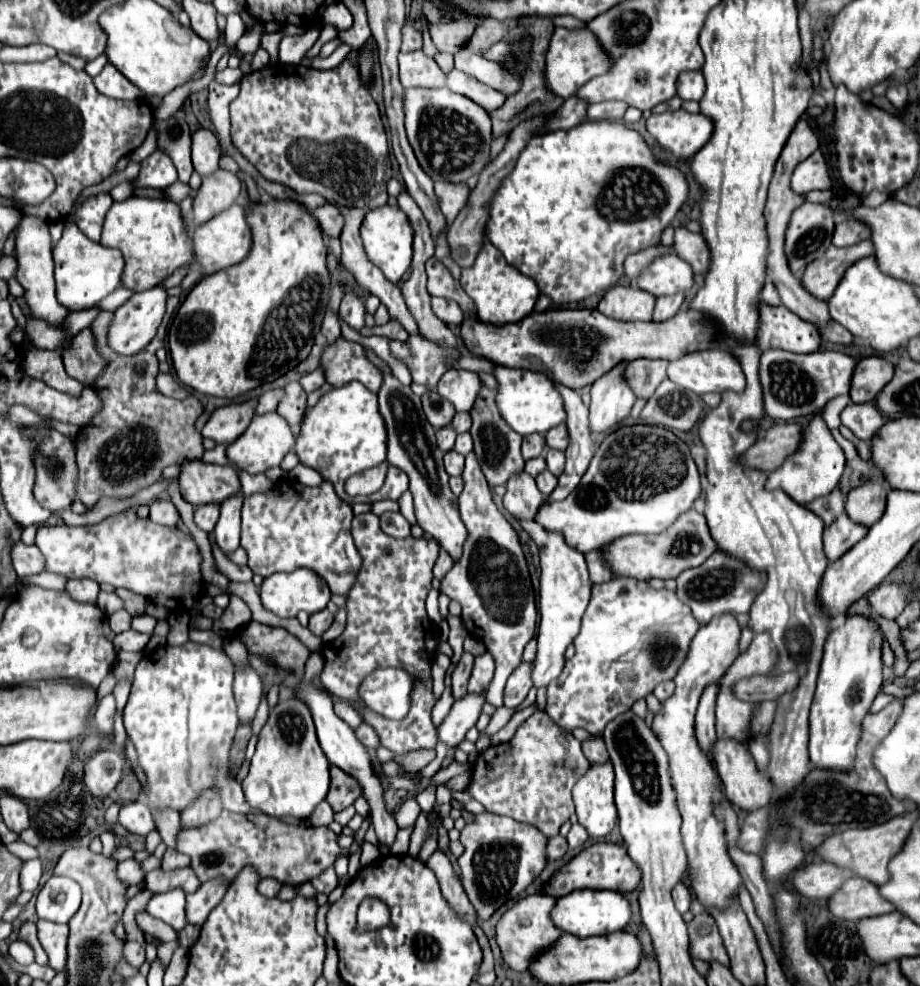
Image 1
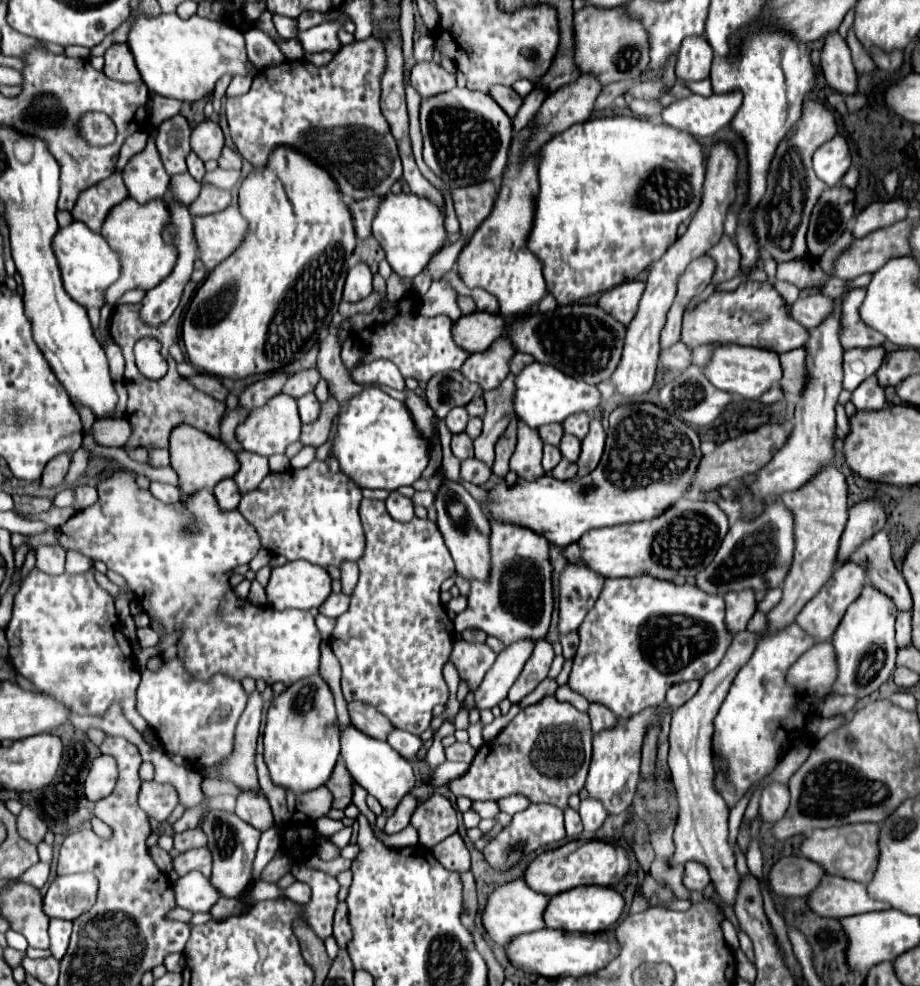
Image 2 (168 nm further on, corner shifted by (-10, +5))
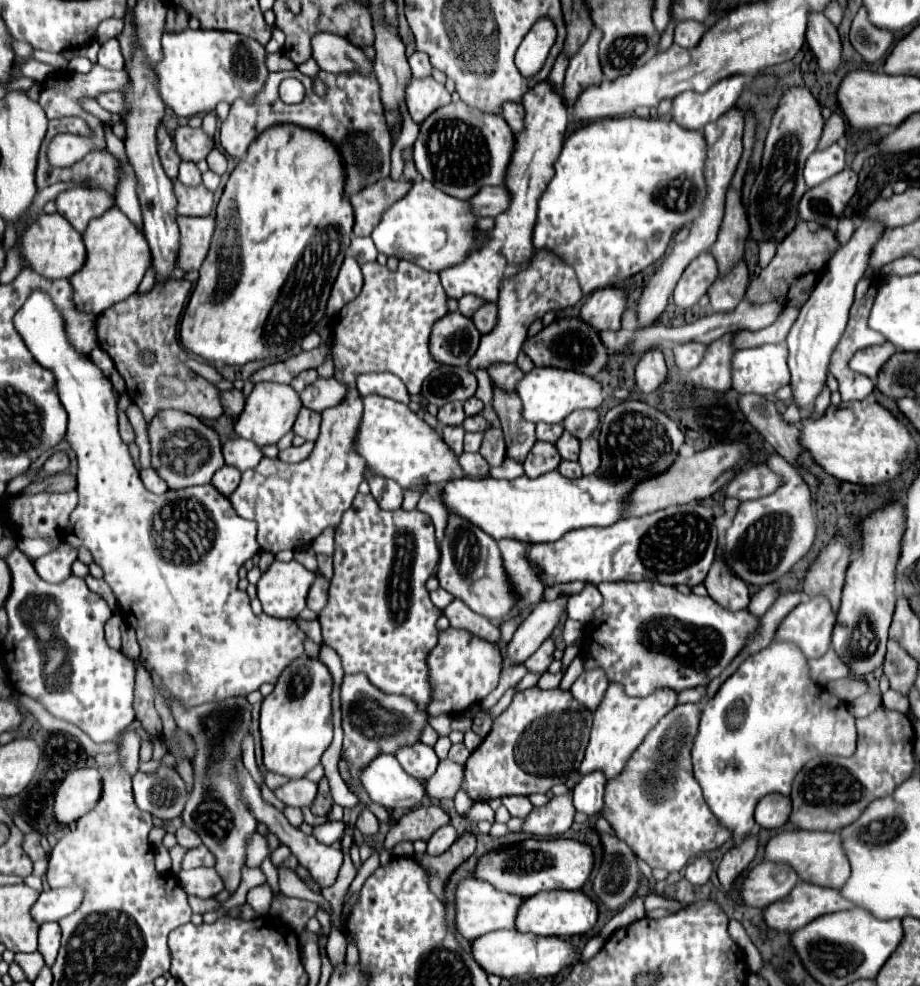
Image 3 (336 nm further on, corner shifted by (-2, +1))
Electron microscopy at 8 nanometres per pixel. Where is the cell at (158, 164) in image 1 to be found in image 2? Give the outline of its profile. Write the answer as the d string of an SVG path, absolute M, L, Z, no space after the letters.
M177 114L173 118L167 118L159 126L159 132L157 132L157 150L161 154L163 166L165 166L169 176L187 172L185 158L191 152L189 136L191 136L191 128L189 128L187 120L181 114Z

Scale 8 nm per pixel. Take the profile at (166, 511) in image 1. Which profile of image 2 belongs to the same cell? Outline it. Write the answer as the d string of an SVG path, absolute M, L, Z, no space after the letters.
M151 482L149 490L151 490L151 494L153 494L155 498L159 498L161 502L167 502L167 504L173 504L175 500L179 500L179 498L181 498L181 492L179 492L179 488L177 488L177 486L173 486L173 484Z

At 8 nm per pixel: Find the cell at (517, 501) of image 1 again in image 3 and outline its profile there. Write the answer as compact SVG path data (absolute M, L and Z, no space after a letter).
M493 388L493 392L495 392L493 394L493 410L497 412L497 416L501 420L501 428L503 428L505 442L507 442L507 458L523 464L529 450L537 442L535 424L523 420L521 400L515 392L505 394L497 388Z

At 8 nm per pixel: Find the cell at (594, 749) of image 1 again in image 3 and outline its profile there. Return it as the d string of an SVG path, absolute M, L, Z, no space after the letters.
M589 670L583 672L571 686L571 696L575 700L579 700L579 704L583 704L585 708L589 708L591 712L595 712L595 708L599 708L605 692L607 692L607 678L601 670Z

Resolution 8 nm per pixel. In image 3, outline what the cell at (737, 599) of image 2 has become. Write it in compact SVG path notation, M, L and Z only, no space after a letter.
M719 560L713 562L703 584L705 584L709 596L731 612L745 610L749 606L747 584L743 580L739 580L737 576L733 576L731 570L727 566L723 566Z

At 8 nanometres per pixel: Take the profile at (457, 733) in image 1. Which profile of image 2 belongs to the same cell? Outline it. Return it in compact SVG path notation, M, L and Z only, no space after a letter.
M517 640L509 644L495 660L491 670L485 674L479 690L475 692L475 706L477 710L493 708L501 700L507 698L509 688L519 678L525 662L531 658L535 648L535 640Z

